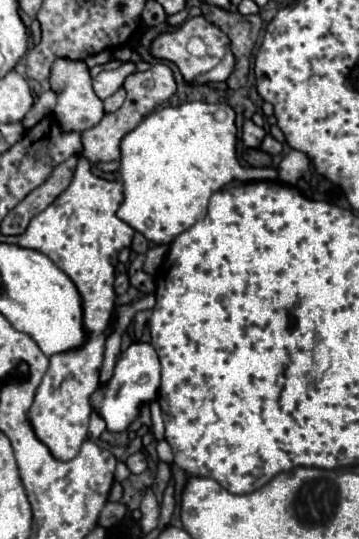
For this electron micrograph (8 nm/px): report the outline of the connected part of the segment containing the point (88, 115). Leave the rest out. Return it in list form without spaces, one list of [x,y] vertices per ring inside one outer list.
[[[57,60],[53,64],[51,72],[51,88],[59,94],[57,106],[53,110],[53,116],[61,124],[65,132],[83,132],[87,128],[93,128],[95,124],[101,122],[103,118],[103,102],[95,96],[93,86],[91,86],[91,76],[89,70],[83,62],[73,62],[73,60]]]

